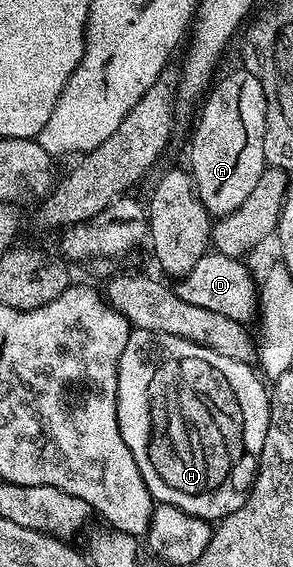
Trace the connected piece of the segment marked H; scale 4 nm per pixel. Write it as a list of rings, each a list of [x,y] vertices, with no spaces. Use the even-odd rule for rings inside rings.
[[[130,329],[129,339],[123,348],[123,356],[119,356],[117,361],[117,419],[119,420],[119,432],[123,436],[123,444],[131,452],[143,480],[147,484],[149,494],[153,497],[154,503],[163,506],[174,506],[196,518],[206,520],[220,520],[227,517],[231,512],[235,512],[241,507],[243,501],[243,486],[241,490],[241,466],[233,462],[229,466],[229,474],[221,478],[221,454],[225,458],[237,458],[241,450],[237,447],[237,441],[241,438],[241,446],[253,457],[253,460],[260,459],[263,452],[263,440],[267,436],[269,427],[269,395],[266,383],[259,377],[258,371],[248,362],[231,360],[231,356],[219,356],[211,348],[201,346],[191,340],[183,340],[179,336],[170,334],[156,334],[150,330]]]

